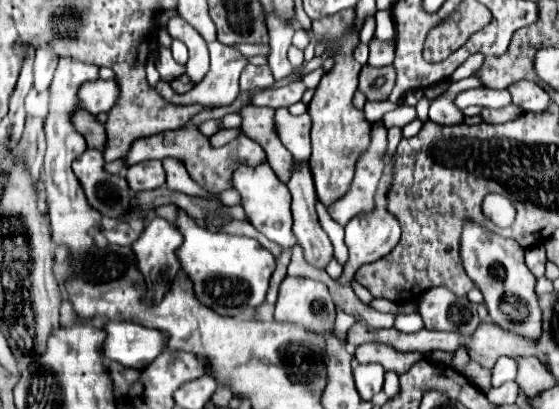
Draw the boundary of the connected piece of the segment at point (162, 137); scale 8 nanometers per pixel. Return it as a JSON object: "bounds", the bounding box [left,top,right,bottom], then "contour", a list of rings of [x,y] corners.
{"bounds":[123,122,265,192],"contour":[[[187,122],[185,126],[181,126],[177,130],[165,130],[165,132],[149,136],[149,138],[135,140],[123,160],[125,160],[125,166],[131,166],[137,162],[143,162],[145,158],[177,158],[179,162],[185,164],[187,172],[191,174],[191,178],[197,184],[201,184],[209,192],[221,192],[221,190],[229,188],[229,172],[233,172],[233,168],[237,168],[237,164],[261,164],[261,162],[265,162],[265,152],[257,142],[253,142],[245,134],[237,136],[233,142],[229,142],[221,148],[211,148],[209,138],[199,132],[197,124]]]}

